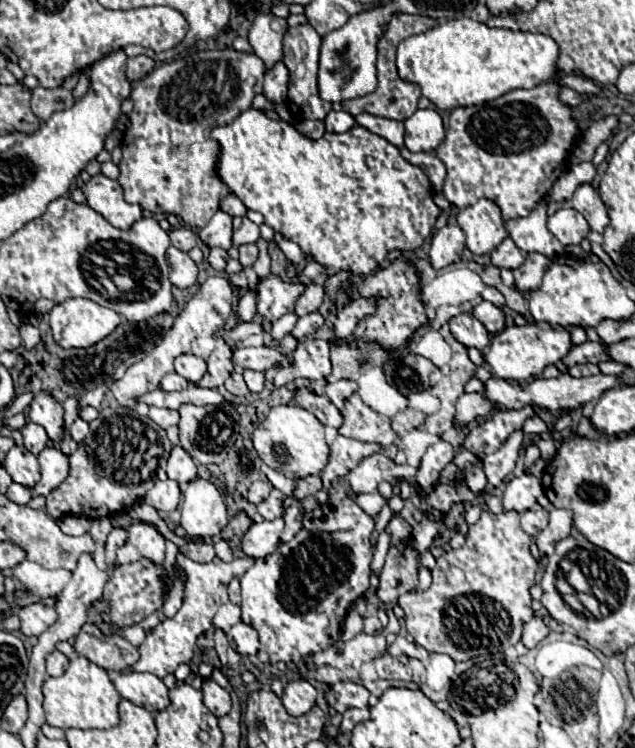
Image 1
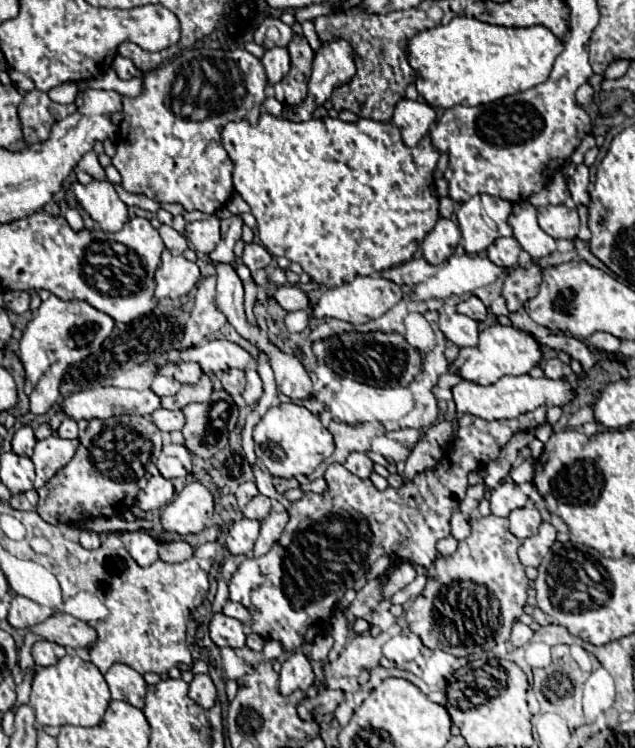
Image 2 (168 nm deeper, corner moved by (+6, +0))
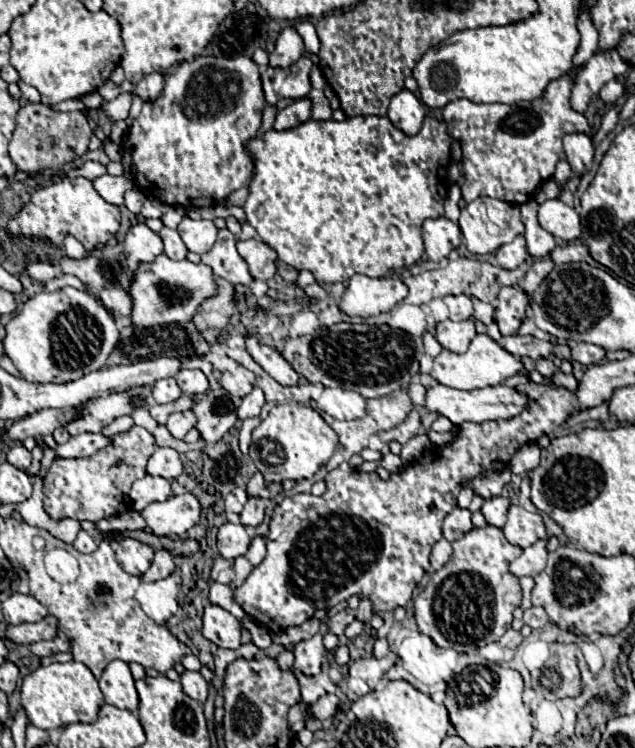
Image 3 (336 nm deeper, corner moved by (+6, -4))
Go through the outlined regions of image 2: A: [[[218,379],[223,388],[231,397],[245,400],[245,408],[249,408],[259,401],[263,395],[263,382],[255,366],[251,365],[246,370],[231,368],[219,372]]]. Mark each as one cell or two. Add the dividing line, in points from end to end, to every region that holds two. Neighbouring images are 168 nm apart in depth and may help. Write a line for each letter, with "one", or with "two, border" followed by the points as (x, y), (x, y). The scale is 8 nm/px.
A: two, border (245, 370), (245, 384), (240, 398)

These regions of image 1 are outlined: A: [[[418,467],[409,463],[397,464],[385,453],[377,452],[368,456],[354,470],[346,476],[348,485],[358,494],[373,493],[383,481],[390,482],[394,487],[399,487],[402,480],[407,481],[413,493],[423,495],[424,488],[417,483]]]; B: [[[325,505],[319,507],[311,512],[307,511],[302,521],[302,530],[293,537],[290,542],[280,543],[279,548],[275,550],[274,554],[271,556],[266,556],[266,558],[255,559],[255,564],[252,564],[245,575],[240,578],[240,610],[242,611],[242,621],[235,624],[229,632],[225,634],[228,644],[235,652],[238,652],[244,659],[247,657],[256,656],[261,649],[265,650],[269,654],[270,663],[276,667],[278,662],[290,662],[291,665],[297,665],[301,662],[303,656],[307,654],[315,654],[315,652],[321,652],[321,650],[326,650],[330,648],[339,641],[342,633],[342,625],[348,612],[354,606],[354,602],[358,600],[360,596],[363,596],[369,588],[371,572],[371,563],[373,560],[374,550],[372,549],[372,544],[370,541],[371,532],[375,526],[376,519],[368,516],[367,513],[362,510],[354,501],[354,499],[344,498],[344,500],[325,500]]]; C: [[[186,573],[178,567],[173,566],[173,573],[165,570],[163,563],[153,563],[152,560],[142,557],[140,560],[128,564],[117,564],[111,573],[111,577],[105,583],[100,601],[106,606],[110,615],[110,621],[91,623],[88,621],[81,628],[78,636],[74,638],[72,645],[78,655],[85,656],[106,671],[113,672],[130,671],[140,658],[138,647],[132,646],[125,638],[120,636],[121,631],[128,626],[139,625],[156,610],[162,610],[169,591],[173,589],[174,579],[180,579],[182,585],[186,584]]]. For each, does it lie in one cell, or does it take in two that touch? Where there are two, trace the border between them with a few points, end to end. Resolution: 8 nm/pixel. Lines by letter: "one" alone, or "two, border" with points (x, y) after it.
A: one
B: two, border (242, 621), (256, 631), (261, 648)
C: two, border (96, 623), (102, 632), (119, 635)

